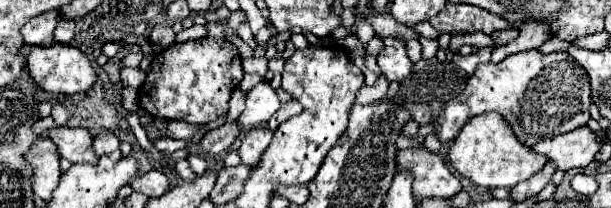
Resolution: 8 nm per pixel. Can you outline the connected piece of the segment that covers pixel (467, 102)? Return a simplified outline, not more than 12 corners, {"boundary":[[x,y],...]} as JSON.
{"boundary":[[569,54],[481,64],[435,122],[441,140],[493,110],[523,144],[585,126]]}

